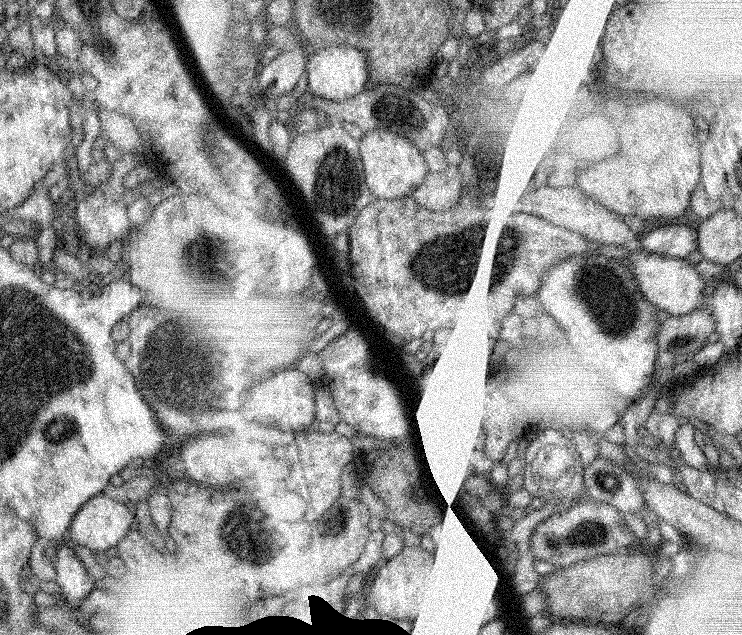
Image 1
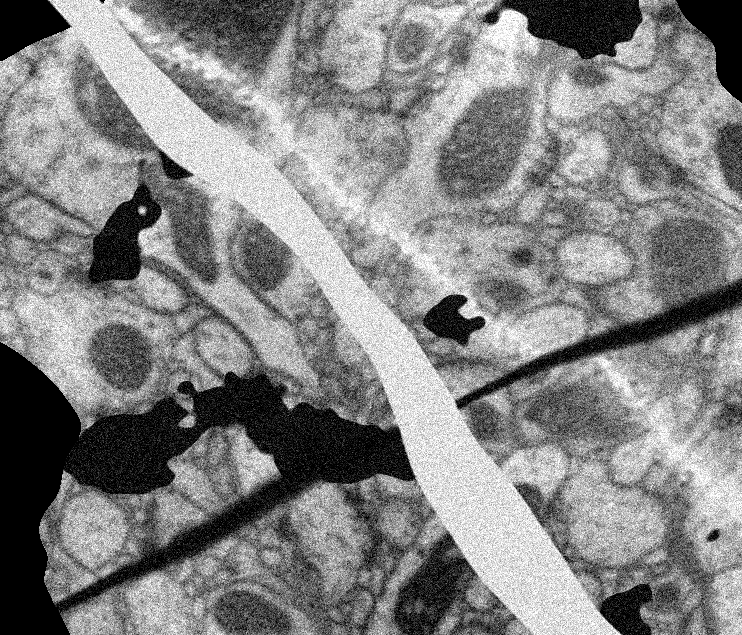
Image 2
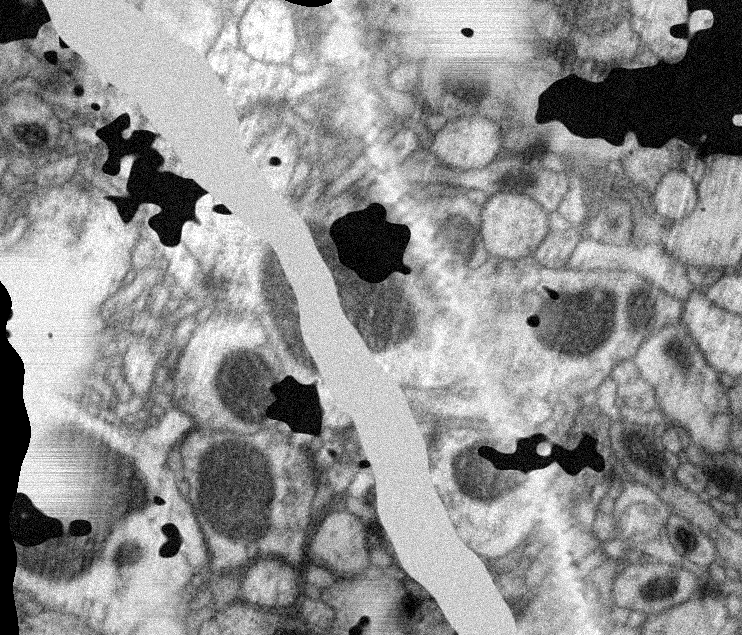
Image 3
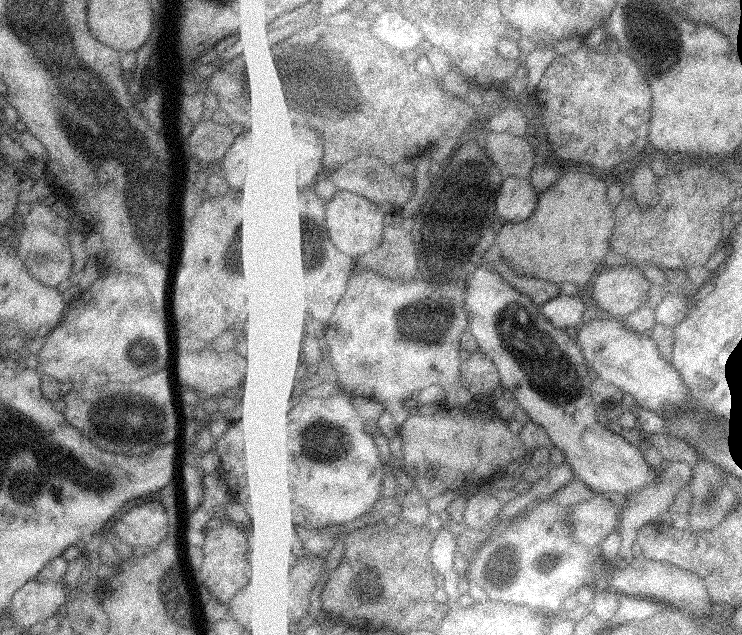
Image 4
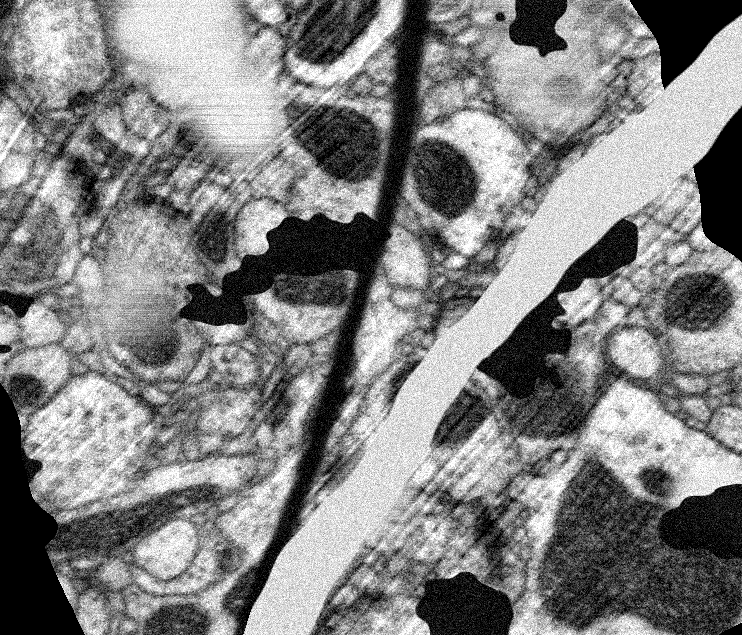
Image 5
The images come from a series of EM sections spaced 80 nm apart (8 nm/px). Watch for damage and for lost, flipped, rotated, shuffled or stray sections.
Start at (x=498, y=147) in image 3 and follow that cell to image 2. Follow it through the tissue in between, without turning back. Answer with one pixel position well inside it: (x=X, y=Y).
(x=587, y=257)

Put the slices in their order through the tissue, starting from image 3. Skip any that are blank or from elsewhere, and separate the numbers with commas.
3, 1, 5, 4, 2

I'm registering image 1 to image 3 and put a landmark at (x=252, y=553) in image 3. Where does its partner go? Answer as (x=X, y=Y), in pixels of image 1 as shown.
(x=202, y=429)

